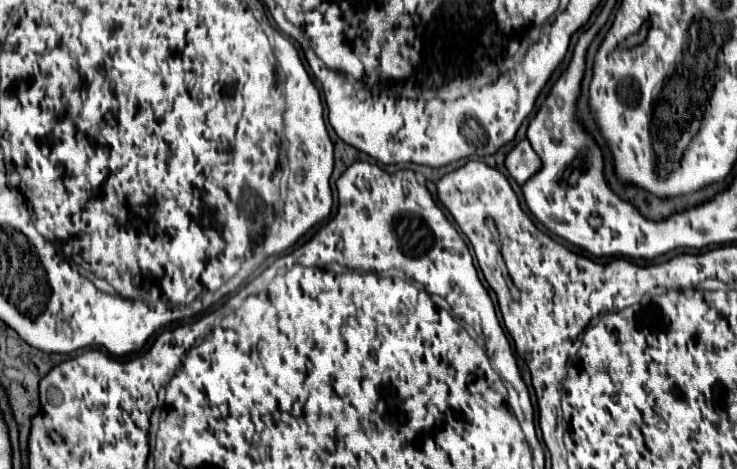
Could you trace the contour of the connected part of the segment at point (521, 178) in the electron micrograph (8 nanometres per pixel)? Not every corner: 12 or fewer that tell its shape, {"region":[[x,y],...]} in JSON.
{"region":[[527,139],[505,159],[511,177],[523,185],[541,169]]}

